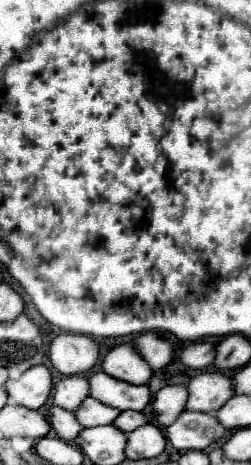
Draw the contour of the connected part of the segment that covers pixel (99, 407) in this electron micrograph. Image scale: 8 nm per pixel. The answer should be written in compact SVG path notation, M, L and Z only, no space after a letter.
M87 398L83 400L83 404L75 410L77 420L85 426L85 428L93 428L93 426L105 426L105 424L113 424L113 420L121 414L121 410L111 408L99 400Z

